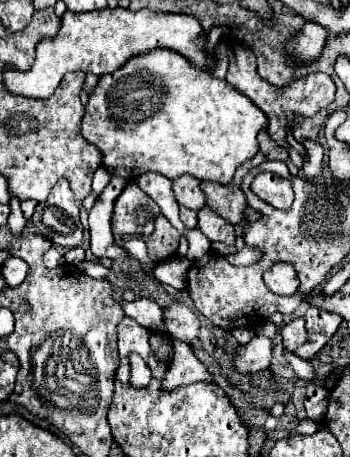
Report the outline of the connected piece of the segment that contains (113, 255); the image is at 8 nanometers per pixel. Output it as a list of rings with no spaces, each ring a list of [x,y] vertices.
[[[114,176],[102,196],[96,200],[94,208],[90,210],[90,250],[96,258],[117,259],[118,256],[128,256],[128,252],[114,242],[112,228],[110,228],[110,216],[112,216],[112,204],[116,196],[122,192],[122,188],[128,186],[128,180],[122,180],[120,176]]]

